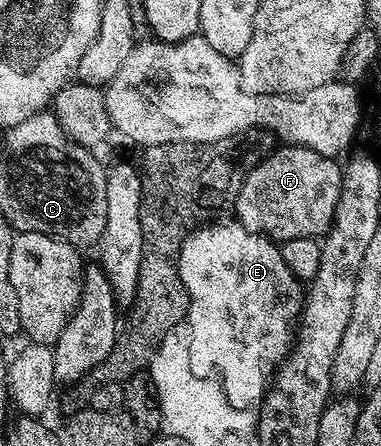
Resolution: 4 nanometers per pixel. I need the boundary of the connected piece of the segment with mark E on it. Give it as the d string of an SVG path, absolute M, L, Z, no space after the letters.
M238 221L223 222L200 225L188 235L179 251L177 278L187 291L185 330L191 350L191 368L204 377L216 375L225 397L234 407L251 409L262 404L275 370L290 352L305 291L300 279L285 265L278 242L245 229Z

